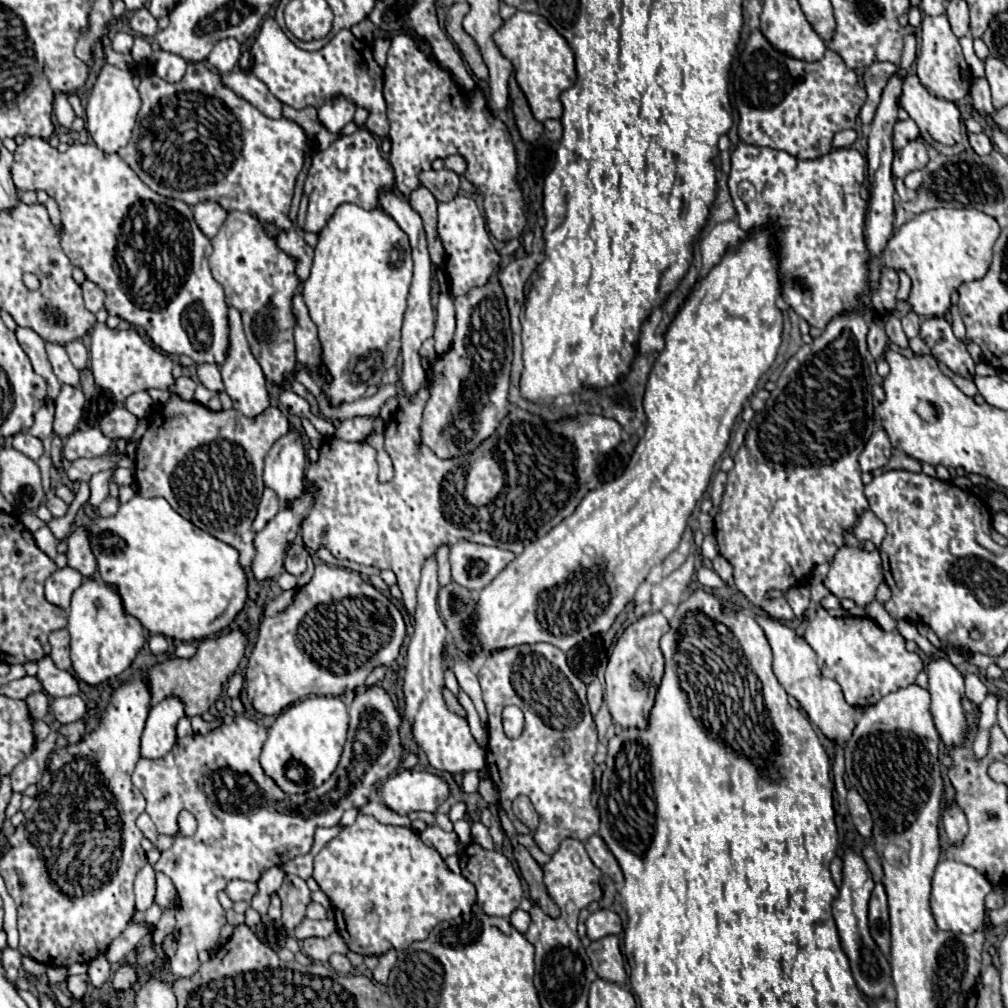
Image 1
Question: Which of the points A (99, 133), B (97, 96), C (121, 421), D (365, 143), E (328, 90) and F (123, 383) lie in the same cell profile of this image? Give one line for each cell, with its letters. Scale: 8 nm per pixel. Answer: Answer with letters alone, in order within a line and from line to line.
A B
C
D
E
F

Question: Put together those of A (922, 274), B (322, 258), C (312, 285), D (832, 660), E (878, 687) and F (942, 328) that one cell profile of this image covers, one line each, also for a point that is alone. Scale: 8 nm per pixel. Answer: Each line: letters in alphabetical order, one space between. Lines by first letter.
A
B C
D E
F

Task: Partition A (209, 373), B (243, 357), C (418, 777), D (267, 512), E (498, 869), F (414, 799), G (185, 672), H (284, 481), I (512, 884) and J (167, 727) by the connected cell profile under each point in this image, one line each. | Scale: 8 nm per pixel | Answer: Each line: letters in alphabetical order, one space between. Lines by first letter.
A
B
C F
D
E I
G
H
J

